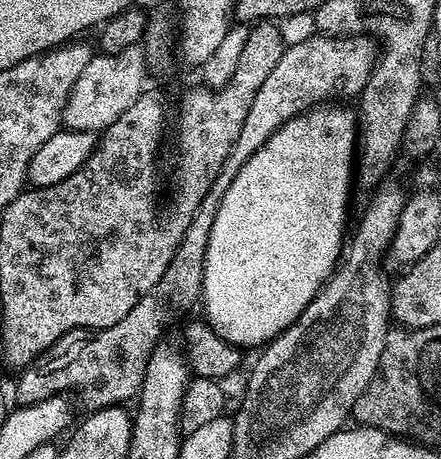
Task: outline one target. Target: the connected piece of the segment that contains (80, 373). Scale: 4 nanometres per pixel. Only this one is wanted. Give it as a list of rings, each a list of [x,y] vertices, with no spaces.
[[[313,33],[310,39],[301,39],[298,43],[290,42],[283,57],[279,57],[279,65],[275,65],[267,81],[259,85],[259,93],[255,93],[255,101],[251,101],[251,109],[247,109],[247,121],[243,121],[239,141],[235,141],[207,197],[201,199],[199,209],[191,217],[191,225],[187,225],[183,241],[167,273],[163,273],[157,286],[138,301],[135,309],[131,309],[131,313],[127,313],[123,321],[115,321],[115,325],[97,330],[68,331],[56,343],[52,343],[42,355],[38,355],[20,372],[16,402],[21,405],[38,403],[52,395],[65,395],[70,393],[69,391],[85,391],[85,399],[93,409],[125,405],[128,404],[128,399],[136,400],[149,359],[154,349],[162,342],[161,329],[169,315],[169,303],[198,302],[211,225],[215,225],[215,213],[219,209],[223,193],[229,188],[231,181],[235,181],[241,166],[288,119],[294,119],[310,107],[324,104],[328,100],[325,98],[335,94],[337,86],[344,79],[360,80],[368,76],[378,54],[378,44],[365,33],[348,37]]]

